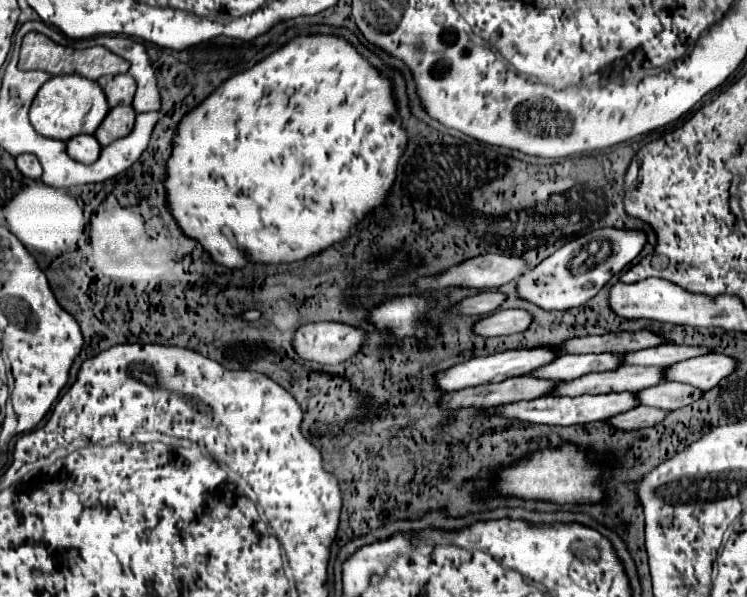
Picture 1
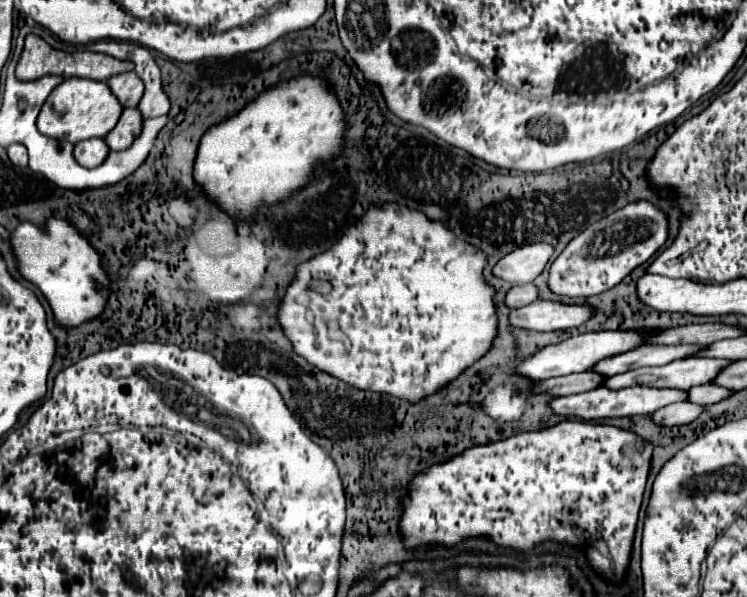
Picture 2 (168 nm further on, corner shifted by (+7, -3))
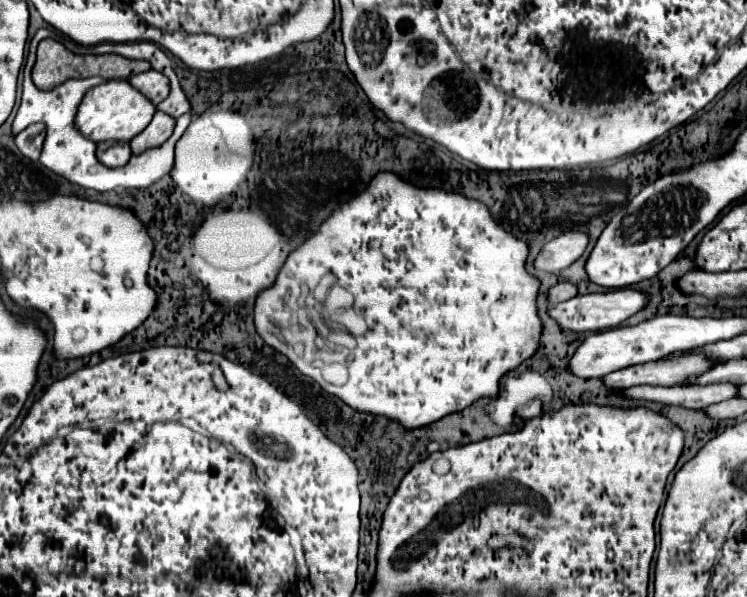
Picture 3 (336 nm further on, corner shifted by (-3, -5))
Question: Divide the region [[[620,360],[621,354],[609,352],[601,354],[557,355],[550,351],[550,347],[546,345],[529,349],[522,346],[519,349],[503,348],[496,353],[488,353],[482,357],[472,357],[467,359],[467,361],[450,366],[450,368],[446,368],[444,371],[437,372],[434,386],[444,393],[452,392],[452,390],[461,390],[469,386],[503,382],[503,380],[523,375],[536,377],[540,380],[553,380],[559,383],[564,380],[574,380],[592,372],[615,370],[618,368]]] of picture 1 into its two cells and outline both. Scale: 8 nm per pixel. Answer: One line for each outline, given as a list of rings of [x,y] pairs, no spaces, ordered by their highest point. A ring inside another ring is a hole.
[[[543,345],[537,348],[519,349],[499,349],[496,353],[488,353],[482,357],[472,357],[458,364],[439,371],[435,375],[434,386],[440,389],[440,392],[452,392],[452,390],[461,390],[469,386],[480,386],[484,384],[492,384],[503,382],[513,377],[521,377],[529,375],[535,368],[540,368],[543,364],[548,364],[557,358],[558,355],[550,351],[550,347]]]
[[[609,352],[601,354],[558,355],[555,360],[535,368],[529,376],[540,380],[553,380],[557,383],[574,380],[584,374],[615,370],[621,360],[621,354]]]

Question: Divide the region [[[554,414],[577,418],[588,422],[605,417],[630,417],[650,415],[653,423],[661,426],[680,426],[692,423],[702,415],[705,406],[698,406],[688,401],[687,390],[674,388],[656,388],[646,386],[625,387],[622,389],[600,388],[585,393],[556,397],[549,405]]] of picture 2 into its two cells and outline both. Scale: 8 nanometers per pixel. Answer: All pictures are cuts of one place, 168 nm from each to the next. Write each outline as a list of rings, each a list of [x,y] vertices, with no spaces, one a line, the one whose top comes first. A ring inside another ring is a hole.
[[[646,386],[625,387],[622,389],[600,388],[585,393],[556,397],[551,400],[549,407],[554,414],[577,418],[588,422],[604,419],[605,417],[630,417],[636,415],[647,416],[670,404],[688,400],[687,390],[674,388],[656,388]]]
[[[688,400],[670,404],[662,409],[651,413],[653,423],[661,426],[680,426],[692,423],[702,415],[705,406],[698,406]]]

